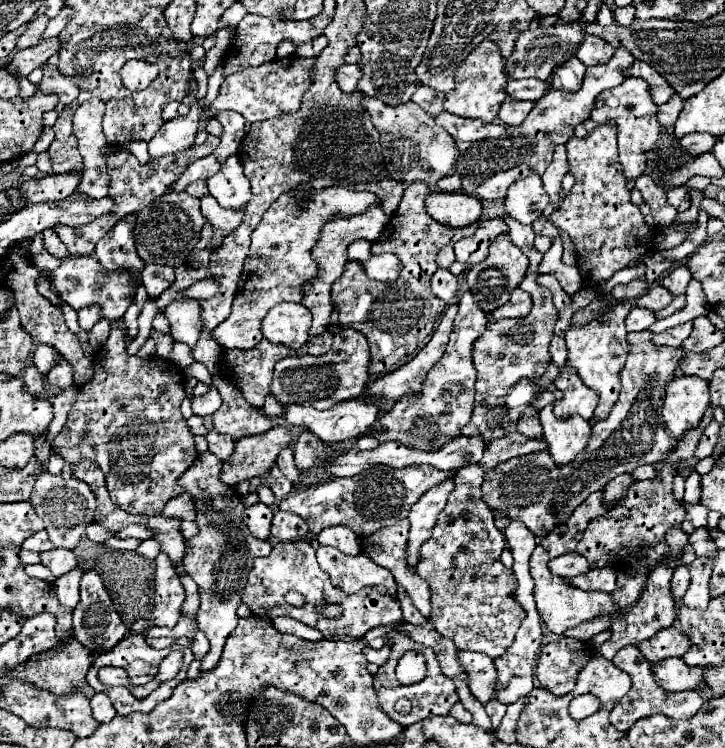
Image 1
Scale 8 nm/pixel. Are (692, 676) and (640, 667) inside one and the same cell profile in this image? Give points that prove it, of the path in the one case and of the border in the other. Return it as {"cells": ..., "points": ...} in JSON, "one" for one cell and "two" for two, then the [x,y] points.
{"cells":"two","points":[[653,664],[653,676],[655,676],[657,684],[660,684],[661,688],[665,689],[665,692],[684,692],[687,690],[697,690]]}

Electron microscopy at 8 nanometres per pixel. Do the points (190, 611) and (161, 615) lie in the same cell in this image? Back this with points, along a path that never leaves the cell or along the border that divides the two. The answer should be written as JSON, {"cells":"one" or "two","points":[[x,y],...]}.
{"cells":"two","points":[[180,573],[181,582],[185,589],[185,599],[181,608],[181,616]]}

